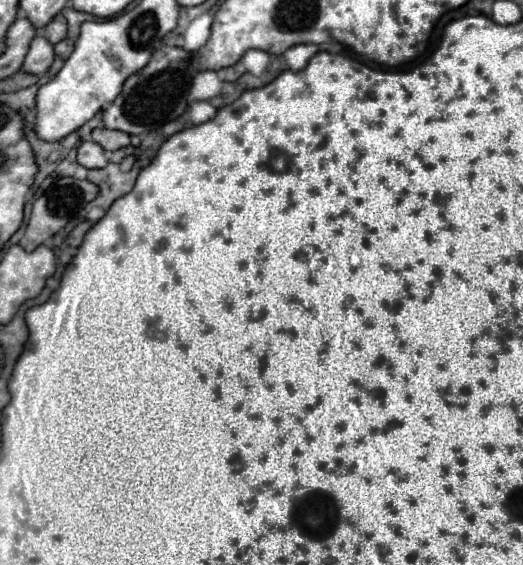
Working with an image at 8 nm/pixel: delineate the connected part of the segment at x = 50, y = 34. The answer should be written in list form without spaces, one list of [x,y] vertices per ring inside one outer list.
[[[62,14],[54,16],[54,18],[50,20],[50,24],[44,26],[42,34],[44,34],[52,44],[58,44],[60,40],[66,38],[66,18],[64,18]]]

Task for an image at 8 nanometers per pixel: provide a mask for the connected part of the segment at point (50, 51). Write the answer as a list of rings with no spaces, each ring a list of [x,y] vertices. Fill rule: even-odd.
[[[36,36],[30,44],[22,70],[30,74],[42,74],[52,66],[52,62],[54,62],[54,46],[44,36]]]

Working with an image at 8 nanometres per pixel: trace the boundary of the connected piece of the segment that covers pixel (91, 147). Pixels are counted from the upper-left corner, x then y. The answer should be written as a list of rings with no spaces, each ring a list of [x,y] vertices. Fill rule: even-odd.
[[[82,142],[78,148],[78,164],[84,168],[104,168],[108,164],[108,154],[96,142]]]

